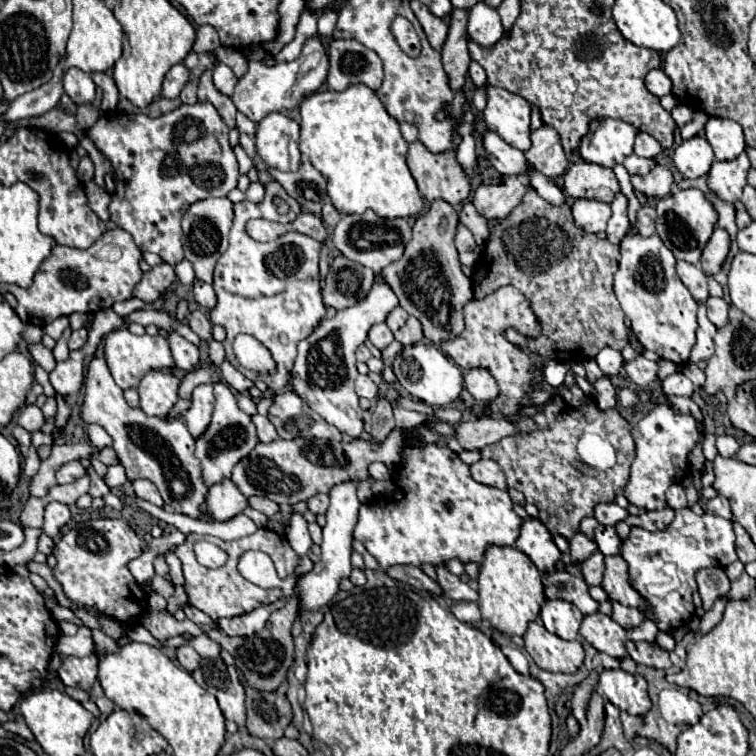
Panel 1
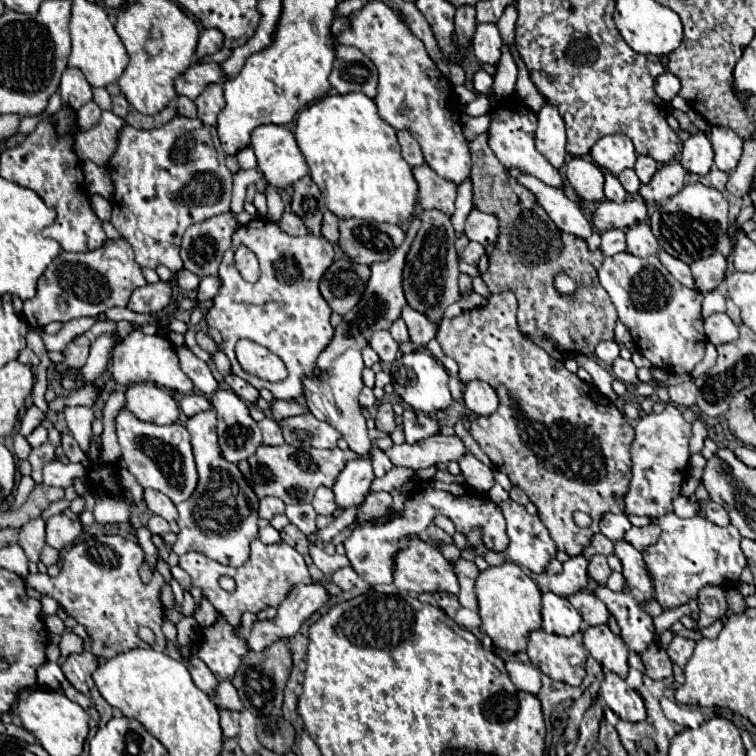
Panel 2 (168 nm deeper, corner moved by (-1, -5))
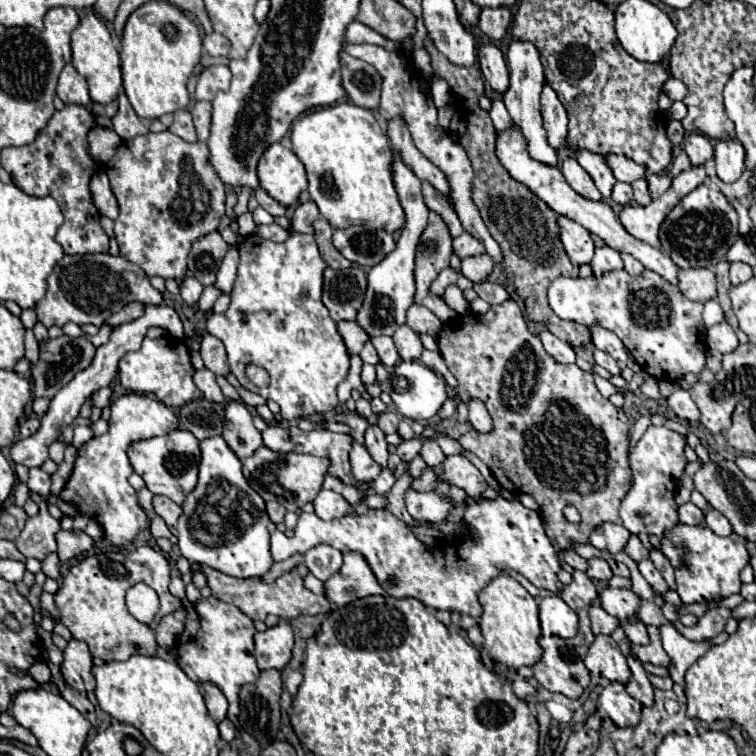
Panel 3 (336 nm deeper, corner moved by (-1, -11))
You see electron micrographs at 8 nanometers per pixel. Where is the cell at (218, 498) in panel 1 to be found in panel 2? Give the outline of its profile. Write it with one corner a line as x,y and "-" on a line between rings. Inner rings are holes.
214,406
202,410
186,420
190,432
190,442
198,466
198,486
190,500
178,504
178,540
172,544
172,550
182,556
190,550
202,552
212,560
226,566
242,566
248,560
248,546
258,536
258,498
252,488
242,478
236,464
226,462
220,456
216,440
216,414

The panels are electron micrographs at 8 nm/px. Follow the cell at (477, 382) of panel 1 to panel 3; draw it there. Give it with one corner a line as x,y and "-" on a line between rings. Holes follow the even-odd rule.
470,400
468,410
470,410
468,422
472,424
474,430
478,430
478,432
490,432
492,430
492,418
480,400

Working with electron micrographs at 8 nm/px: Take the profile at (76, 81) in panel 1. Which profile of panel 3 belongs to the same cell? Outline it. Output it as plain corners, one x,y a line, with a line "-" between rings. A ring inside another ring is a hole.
66,64
62,68
60,78
58,78
58,86
56,86
56,94
62,98
64,104
88,106
92,102
88,96
86,80
76,72
76,68
72,64

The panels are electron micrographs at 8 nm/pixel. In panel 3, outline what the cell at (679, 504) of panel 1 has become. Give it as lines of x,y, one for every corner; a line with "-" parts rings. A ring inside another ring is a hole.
692,502
682,504
680,510
678,510
678,514
680,514
680,522
682,522
682,524
690,524
690,526
694,526
694,524
702,524
702,522
704,522
704,514
702,514
702,510
700,510
698,506
694,506

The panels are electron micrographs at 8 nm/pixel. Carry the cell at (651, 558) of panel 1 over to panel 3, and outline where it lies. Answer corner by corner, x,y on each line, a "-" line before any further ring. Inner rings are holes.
676,524
674,528
666,530
666,536
676,546
688,548
688,570
676,570
678,594
684,604
704,602
714,596
732,596
740,592
740,570
748,564
748,552
744,546
744,538
738,534
730,534
726,538
716,536
708,526
686,526

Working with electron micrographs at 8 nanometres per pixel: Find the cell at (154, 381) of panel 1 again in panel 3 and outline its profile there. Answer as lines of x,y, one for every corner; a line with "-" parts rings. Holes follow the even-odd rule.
134,392
120,396
112,404
110,430
102,436
90,438
78,448
74,472
66,482
64,490
60,492
62,500
76,506
82,516
96,520
102,526
104,538
110,544
114,546
130,544
140,530
148,528
148,518
138,504
136,490
128,482
128,476
134,470
130,468
126,450
132,442
164,436
176,428
178,428
178,418
174,410
164,406
160,400
154,400
144,394
134,394

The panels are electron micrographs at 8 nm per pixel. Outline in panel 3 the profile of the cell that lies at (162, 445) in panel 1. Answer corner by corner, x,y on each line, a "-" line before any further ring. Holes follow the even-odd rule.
176,430
170,436
158,436
152,440
134,442
128,448
128,458
136,474
146,482
146,488
154,494
164,494
176,504
182,504
186,496
196,488
198,482
198,460
200,460
200,442
188,430

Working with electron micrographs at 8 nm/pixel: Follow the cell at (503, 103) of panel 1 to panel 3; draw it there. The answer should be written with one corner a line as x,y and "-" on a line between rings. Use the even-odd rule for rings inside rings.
510,128
510,130
498,134
496,154
498,154
502,166
510,172
510,176
512,176
514,180
518,180
520,184
528,186
528,188
530,188
540,200
544,200
554,212
558,212
558,214
562,214
562,216
566,216
566,218
578,222
578,224
584,226
588,232
600,236
600,238
606,242
606,246
614,248
616,252
620,252
620,254
626,252
626,254
634,256
638,262
642,262
642,266
644,266
646,270
652,270
652,272
660,274
660,276
662,276
664,280
668,280
670,284
678,284
678,266
670,260
670,256
666,256
662,250
656,250
656,248
652,248
650,244
640,242
640,240
636,240
634,236
630,236
630,234
626,232
626,228
620,224
618,214
608,206
608,202
604,202
604,200
602,200
602,202
594,202
594,200
588,200
588,198
580,196
578,192
574,192
574,190
568,186
568,182
564,180
564,176
562,176
562,172
560,172
558,168
552,168
552,166
546,166
546,164
542,164
542,162
532,160
532,158
528,156
528,152
526,152
526,142
524,142
524,136
520,134
518,128

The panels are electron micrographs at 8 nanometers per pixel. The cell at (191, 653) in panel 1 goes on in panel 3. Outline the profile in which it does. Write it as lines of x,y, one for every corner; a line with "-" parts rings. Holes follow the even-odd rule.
200,684
200,692
206,700
210,716
216,722
222,722
226,718
226,712
228,712
228,704
226,704
226,698
222,696
222,692
214,684

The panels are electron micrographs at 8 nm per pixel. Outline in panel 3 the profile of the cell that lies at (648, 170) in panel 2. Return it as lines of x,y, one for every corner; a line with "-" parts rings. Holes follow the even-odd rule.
644,178
636,180
636,182
632,184
632,188
634,188
634,200
636,200
638,206
646,206
646,204
650,204
652,198
650,198
650,194
648,194
648,184
646,184

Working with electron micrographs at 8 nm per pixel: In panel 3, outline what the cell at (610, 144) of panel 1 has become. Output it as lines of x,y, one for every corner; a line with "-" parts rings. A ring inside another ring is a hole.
608,154
606,156
616,180
622,180
622,182
628,182
632,184
634,180
638,178
644,178
648,172
646,172
646,166
640,166
636,164
634,160
626,158
626,156
616,156
616,154

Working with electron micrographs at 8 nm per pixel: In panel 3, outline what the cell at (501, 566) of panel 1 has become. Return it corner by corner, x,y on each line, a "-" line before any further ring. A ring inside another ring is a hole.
502,574
492,578
480,592
480,604
484,608
480,616
480,630
484,636
484,650
490,654
490,658
514,670
520,666
534,666
543,653
538,644
540,620
536,600
520,586
518,580

